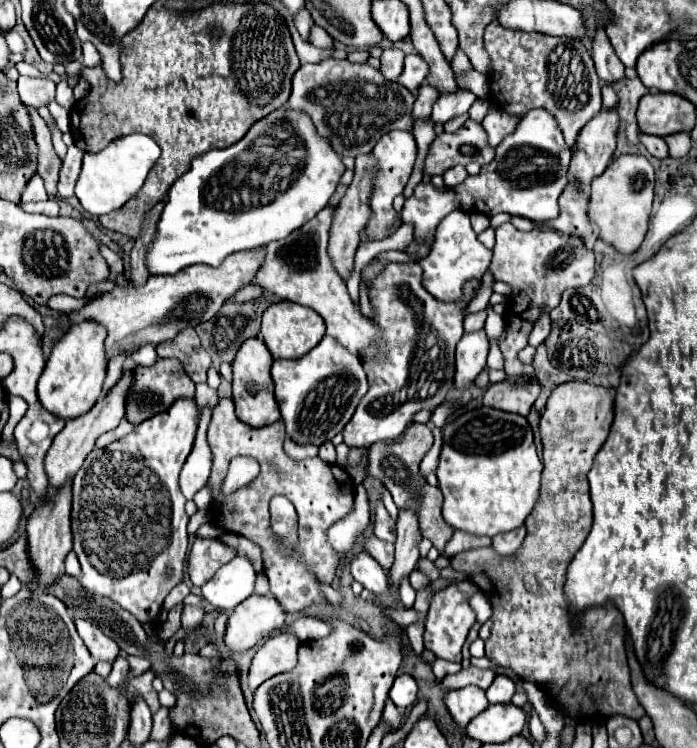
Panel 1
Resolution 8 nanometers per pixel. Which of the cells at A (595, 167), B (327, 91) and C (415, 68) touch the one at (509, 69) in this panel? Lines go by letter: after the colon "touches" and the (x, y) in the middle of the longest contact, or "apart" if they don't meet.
A: touches (583, 127)
B: apart
C: apart

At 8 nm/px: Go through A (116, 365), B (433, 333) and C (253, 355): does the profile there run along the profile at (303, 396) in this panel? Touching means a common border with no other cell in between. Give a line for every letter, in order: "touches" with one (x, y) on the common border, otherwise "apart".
A: apart
B: touches (362, 397)
C: touches (273, 390)

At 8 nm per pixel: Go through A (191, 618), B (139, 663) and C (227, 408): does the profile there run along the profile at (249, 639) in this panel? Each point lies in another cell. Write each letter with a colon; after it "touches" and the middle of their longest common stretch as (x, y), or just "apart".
A: apart
B: apart
C: touches (278, 603)

